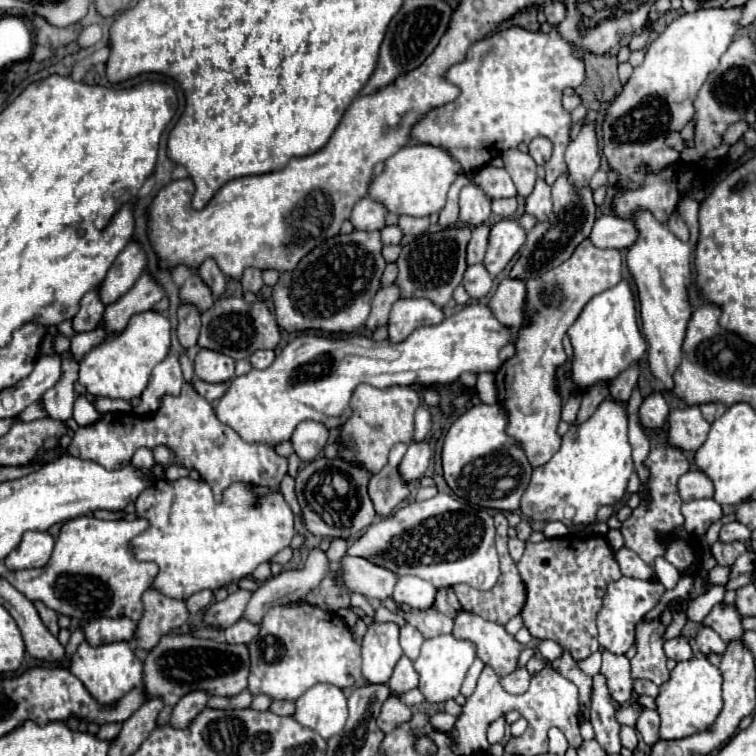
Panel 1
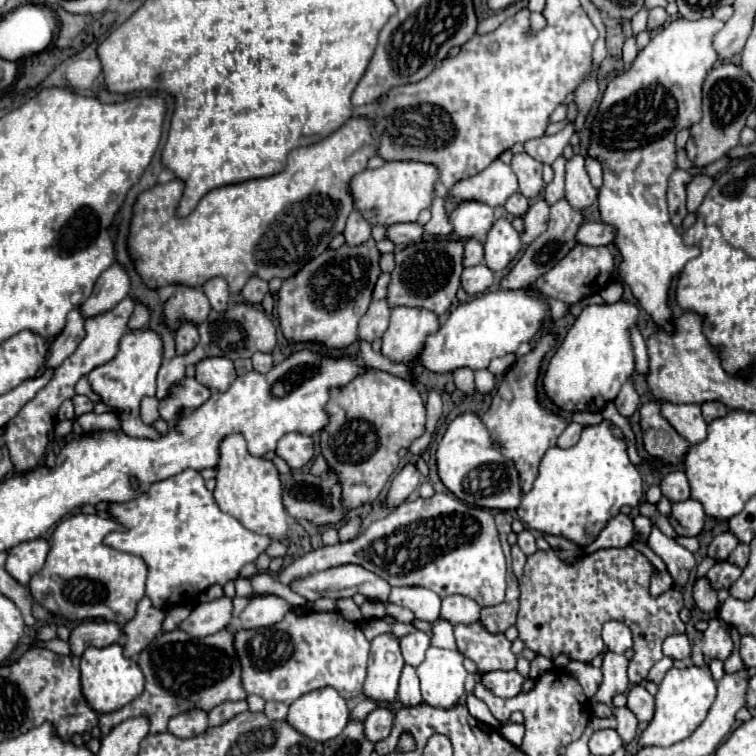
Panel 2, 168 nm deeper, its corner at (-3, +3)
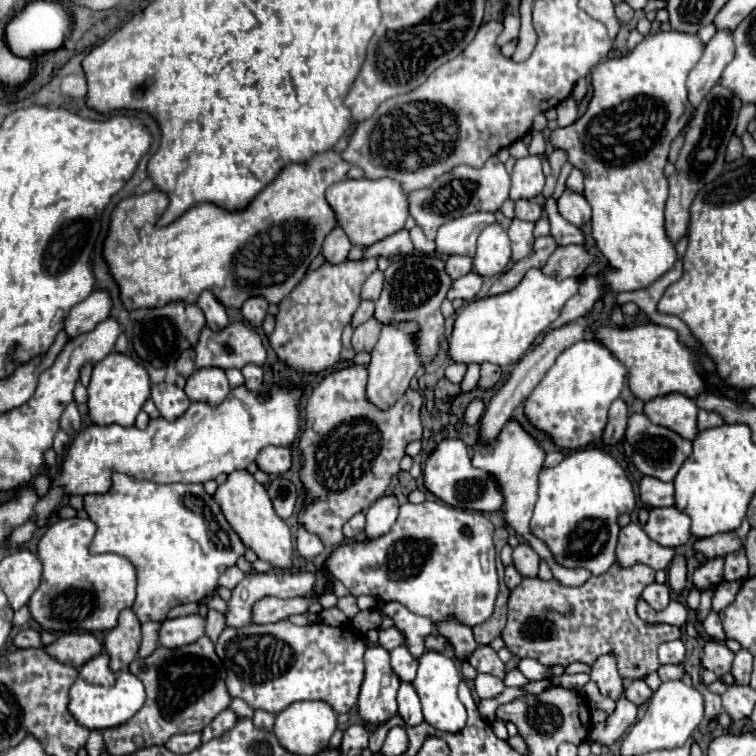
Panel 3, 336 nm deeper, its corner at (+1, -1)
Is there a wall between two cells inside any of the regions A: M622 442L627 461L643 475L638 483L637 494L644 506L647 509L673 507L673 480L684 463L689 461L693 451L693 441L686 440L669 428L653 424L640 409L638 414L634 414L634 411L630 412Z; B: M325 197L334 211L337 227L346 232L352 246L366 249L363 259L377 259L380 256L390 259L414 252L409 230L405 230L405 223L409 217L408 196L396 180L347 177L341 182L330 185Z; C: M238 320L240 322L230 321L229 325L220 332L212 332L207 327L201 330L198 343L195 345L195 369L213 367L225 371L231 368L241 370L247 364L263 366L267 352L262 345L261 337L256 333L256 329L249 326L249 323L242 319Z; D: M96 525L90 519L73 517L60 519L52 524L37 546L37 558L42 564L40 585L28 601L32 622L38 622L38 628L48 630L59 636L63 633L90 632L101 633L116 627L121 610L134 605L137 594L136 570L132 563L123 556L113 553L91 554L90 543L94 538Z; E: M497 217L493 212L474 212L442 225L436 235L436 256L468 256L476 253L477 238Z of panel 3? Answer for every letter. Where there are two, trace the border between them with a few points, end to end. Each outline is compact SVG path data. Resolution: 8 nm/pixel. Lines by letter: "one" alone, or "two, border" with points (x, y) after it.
A: two, border (643, 475), (658, 479), (672, 482)
B: two, border (404, 229), (402, 228), (386, 235), (365, 248)
C: one
D: one
E: one

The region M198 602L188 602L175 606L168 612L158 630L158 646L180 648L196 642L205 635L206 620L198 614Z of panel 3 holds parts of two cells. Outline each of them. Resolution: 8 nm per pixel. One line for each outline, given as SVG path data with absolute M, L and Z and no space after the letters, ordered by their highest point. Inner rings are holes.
M188 602L187 604L182 604L175 606L168 612L167 619L179 618L181 616L189 616L199 612L198 602Z
M198 613L174 619L164 619L158 630L158 646L180 648L205 635L206 620Z

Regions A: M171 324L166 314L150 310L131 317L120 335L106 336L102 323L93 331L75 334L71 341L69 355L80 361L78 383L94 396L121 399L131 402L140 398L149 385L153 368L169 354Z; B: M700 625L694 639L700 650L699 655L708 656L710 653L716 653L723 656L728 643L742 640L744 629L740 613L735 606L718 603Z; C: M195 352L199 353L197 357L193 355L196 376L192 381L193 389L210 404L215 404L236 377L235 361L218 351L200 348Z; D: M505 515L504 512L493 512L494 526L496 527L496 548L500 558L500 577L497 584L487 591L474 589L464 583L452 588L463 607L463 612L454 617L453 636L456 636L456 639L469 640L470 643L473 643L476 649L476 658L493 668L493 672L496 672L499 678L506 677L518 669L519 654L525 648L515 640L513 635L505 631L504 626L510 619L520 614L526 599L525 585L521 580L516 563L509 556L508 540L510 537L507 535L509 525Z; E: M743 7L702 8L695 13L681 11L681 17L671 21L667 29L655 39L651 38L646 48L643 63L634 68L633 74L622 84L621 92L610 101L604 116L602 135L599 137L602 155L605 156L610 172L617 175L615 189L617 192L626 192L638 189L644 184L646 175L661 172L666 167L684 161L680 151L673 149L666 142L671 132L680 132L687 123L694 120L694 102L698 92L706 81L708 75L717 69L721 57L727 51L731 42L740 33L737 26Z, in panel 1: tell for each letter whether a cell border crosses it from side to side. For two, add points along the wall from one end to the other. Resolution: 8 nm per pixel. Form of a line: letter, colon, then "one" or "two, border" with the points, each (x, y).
A: two, border (106, 336), (93, 347), (80, 360)
B: two, border (701, 627), (708, 626), (712, 628), (727, 644)
C: two, border (196, 378), (207, 382), (225, 382), (227, 384)
D: two, border (463, 610), (469, 610), (503, 626)
E: one

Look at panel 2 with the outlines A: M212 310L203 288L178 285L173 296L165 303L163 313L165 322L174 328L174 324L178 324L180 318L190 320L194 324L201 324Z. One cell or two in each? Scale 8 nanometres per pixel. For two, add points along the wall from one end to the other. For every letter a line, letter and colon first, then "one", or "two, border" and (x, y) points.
A: one

